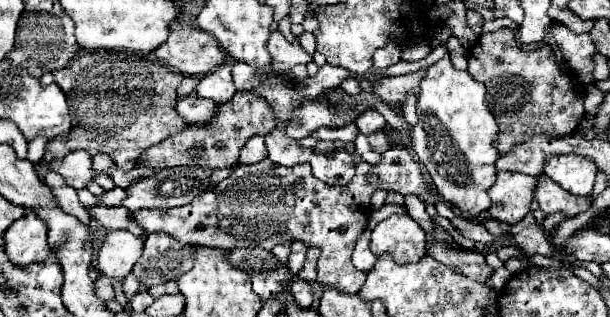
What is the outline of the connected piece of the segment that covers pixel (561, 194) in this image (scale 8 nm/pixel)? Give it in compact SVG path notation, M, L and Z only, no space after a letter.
M539 176L537 188L535 188L535 200L539 202L539 208L549 214L565 214L565 216L577 216L581 212L587 212L593 206L593 198L581 198L573 196L567 190L563 190L559 184L549 180L549 176Z

